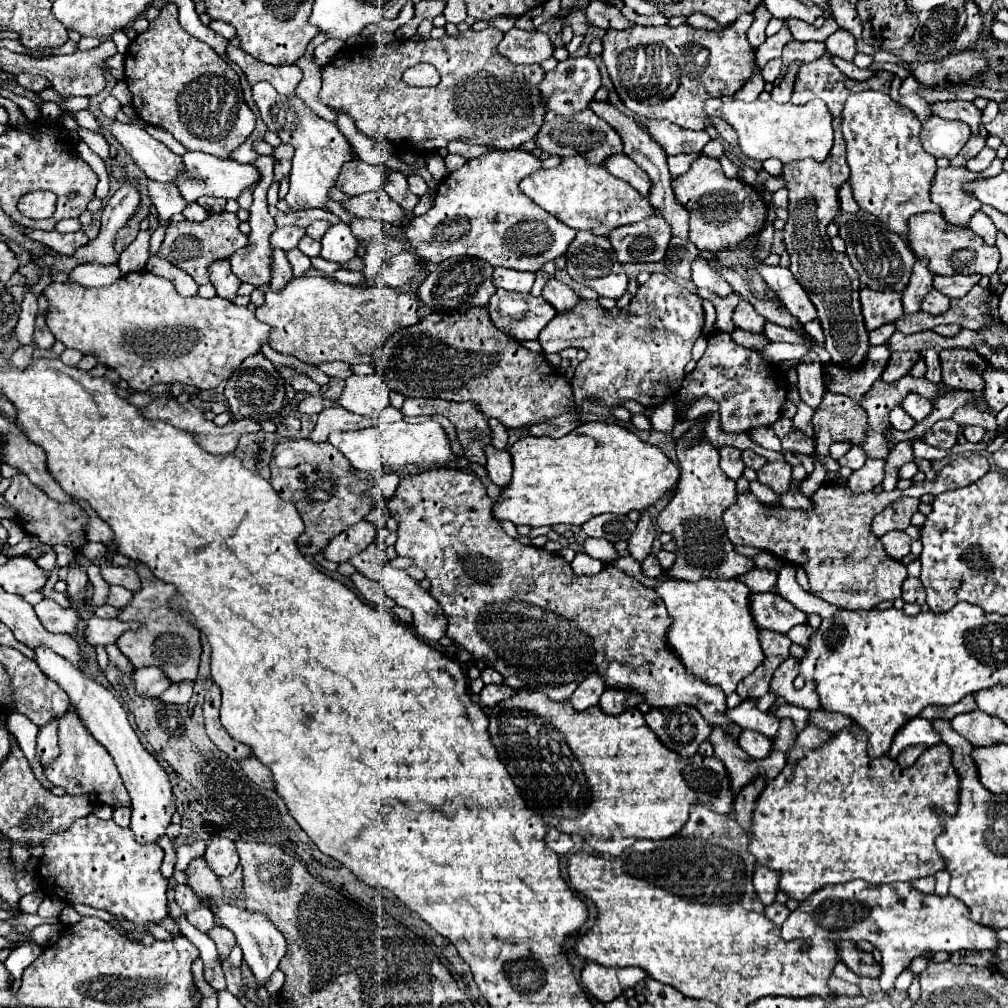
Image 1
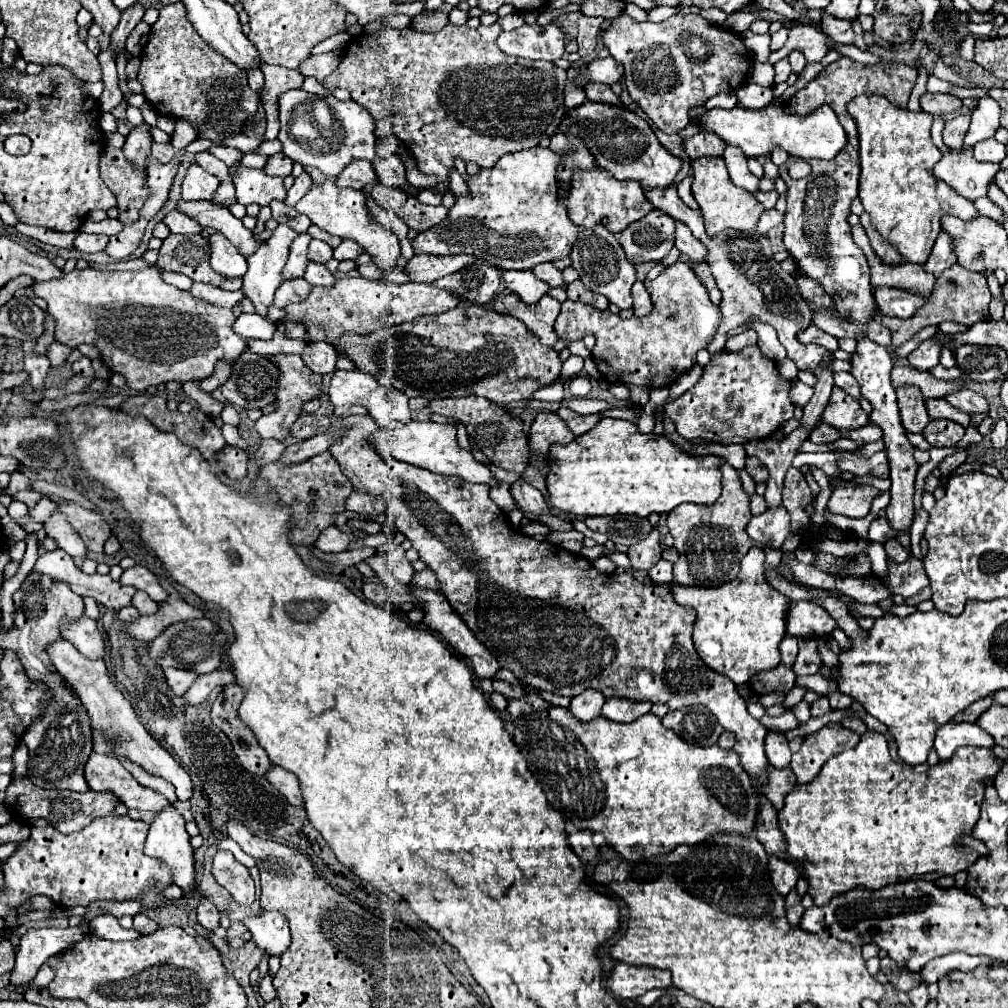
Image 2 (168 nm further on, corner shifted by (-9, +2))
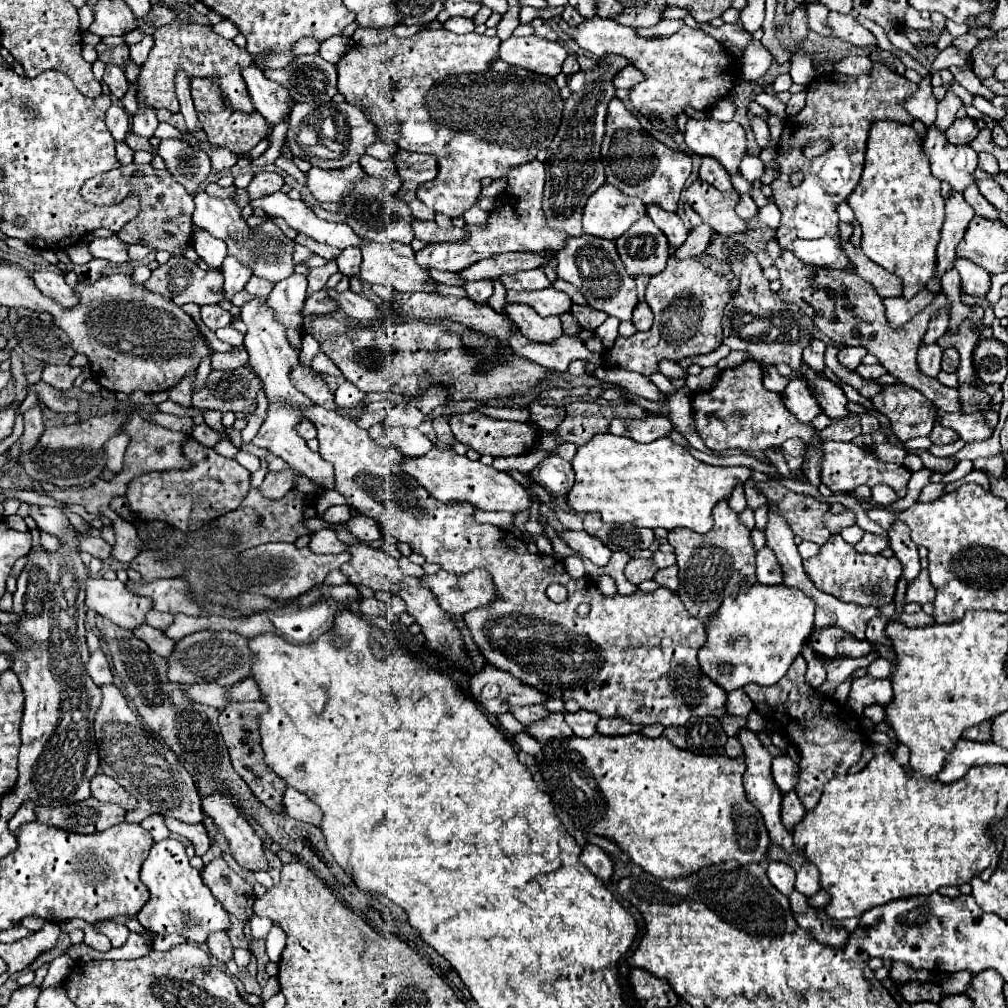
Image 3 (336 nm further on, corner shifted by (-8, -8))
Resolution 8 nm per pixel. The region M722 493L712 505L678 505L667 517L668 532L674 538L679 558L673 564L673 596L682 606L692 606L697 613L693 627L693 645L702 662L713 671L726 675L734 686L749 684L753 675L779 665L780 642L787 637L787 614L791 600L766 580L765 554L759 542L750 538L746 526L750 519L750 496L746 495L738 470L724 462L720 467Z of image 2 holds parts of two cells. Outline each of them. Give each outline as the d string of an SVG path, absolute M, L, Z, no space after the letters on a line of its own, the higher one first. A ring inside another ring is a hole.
M724 462L720 467L722 493L712 505L678 505L667 517L668 532L674 538L679 558L673 564L673 583L686 587L714 588L735 578L751 547L759 542L750 538L746 526L750 519L750 496L746 495L738 470Z
M761 545L751 547L735 578L719 587L686 587L677 584L673 586L674 600L682 606L692 606L697 613L693 627L693 645L698 656L710 669L729 677L734 686L749 684L753 675L778 666L781 660L780 642L787 637L786 622L791 600L766 580L764 556Z

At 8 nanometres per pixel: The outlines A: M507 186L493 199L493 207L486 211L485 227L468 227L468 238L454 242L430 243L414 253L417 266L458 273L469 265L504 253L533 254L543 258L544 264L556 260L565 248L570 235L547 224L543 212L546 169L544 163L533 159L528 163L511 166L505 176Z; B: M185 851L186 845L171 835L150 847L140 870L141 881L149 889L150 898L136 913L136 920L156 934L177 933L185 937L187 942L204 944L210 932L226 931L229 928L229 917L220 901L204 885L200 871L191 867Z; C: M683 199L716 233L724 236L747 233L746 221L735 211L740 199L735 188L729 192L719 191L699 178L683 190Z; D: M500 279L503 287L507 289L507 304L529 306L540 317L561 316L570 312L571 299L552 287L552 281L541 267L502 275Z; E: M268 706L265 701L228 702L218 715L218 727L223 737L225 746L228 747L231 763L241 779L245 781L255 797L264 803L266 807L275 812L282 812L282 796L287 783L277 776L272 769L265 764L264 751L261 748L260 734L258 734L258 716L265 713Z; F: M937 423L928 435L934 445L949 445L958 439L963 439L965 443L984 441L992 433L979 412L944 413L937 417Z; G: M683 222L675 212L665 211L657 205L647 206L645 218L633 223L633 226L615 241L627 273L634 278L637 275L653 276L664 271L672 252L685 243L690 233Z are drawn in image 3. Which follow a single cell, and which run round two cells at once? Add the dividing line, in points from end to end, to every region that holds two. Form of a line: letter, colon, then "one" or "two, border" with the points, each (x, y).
A: one
B: one
C: one
D: two, border (551, 286), (539, 289), (507, 290)
E: one
F: two, border (938, 424), (951, 428), (960, 438)
G: two, border (647, 214), (667, 240), (672, 251)

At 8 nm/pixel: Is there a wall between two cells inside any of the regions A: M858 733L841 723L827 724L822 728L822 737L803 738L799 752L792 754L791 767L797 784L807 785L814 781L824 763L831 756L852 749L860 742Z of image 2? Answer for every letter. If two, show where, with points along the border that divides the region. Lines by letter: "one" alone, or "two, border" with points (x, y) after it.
A: one

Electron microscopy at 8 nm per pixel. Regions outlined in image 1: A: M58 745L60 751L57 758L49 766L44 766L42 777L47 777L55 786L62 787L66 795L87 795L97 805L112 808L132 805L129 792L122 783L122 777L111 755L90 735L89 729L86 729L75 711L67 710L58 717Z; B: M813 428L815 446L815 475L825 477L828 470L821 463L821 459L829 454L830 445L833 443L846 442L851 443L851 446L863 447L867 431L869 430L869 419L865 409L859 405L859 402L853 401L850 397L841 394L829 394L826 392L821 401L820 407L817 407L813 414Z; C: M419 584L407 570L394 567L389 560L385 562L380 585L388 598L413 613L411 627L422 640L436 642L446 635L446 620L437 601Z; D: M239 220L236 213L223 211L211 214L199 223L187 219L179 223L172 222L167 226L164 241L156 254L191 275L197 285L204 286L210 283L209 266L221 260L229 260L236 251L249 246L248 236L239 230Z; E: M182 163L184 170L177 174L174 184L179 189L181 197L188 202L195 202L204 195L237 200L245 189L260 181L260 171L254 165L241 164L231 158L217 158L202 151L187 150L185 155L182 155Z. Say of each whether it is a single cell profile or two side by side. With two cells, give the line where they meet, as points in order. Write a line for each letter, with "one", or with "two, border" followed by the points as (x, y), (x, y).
A: one
B: one
C: one
D: one
E: one

